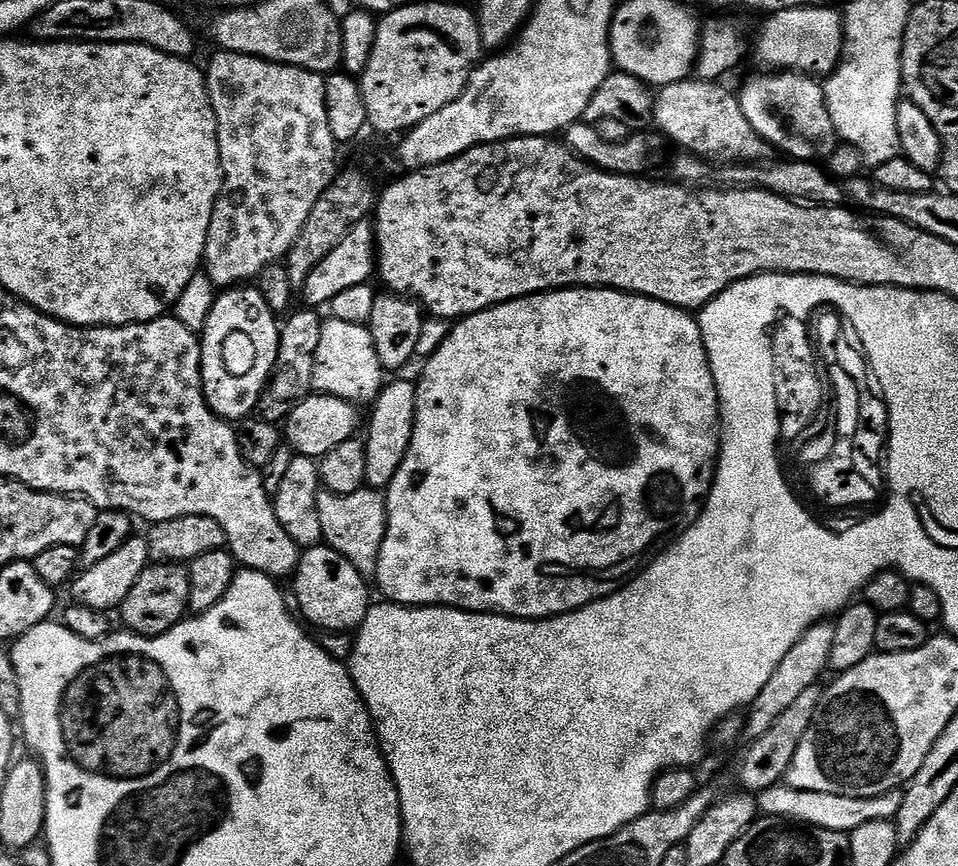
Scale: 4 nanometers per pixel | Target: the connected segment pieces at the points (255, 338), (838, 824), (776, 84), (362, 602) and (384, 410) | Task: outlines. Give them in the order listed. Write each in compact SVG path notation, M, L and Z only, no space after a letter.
M237 286L217 295L200 342L204 397L215 416L239 422L256 412L256 404L276 365L280 329L277 313L266 306L259 287Z
M787 786L768 788L759 793L758 808L765 817L773 820L787 820L797 826L821 828L851 834L858 826L866 826L866 822L879 820L895 821L898 810L902 806L903 791L899 788L890 790L874 798L846 798L842 794L818 794L814 790L798 790Z
M776 70L771 74L764 74L768 76L756 76L753 80L748 80L744 84L744 89L739 89L738 99L740 102L740 109L742 114L746 114L746 122L750 122L750 126L754 128L756 133L768 144L772 145L773 149L777 153L785 152L785 157L794 160L807 160L809 162L824 162L827 161L829 156L833 156L836 153L838 147L838 137L836 131L834 130L834 122L830 122L830 110L826 106L826 98L824 97L823 87L813 77L807 74L801 74L799 72L790 72L787 70Z
M317 546L307 549L296 564L290 583L292 592L296 595L296 604L300 607L299 615L309 625L312 623L316 628L324 628L320 630L325 633L351 633L359 629L360 623L366 618L370 607L369 581L361 576L358 570L354 570L354 566L350 566L350 562L346 562L346 558L342 558L342 554L338 554L333 548Z
M392 378L385 383L371 405L372 421L366 435L366 484L373 490L387 489L389 482L398 474L402 458L412 441L412 431L416 421L416 384L413 381Z

